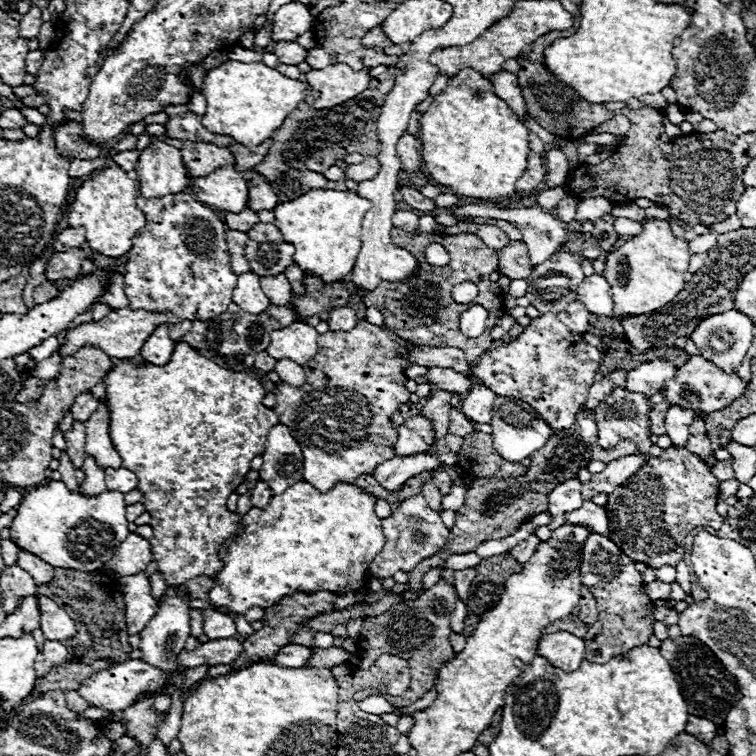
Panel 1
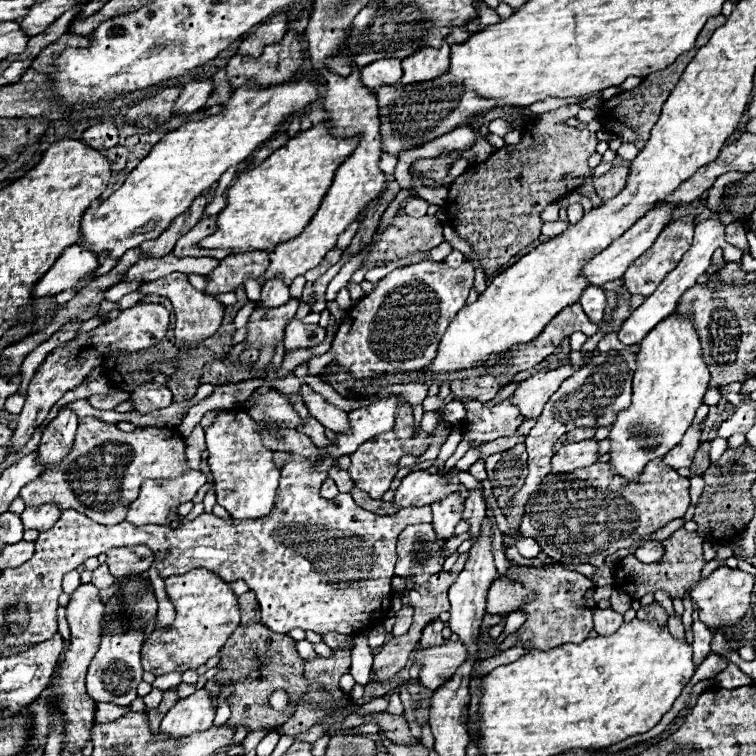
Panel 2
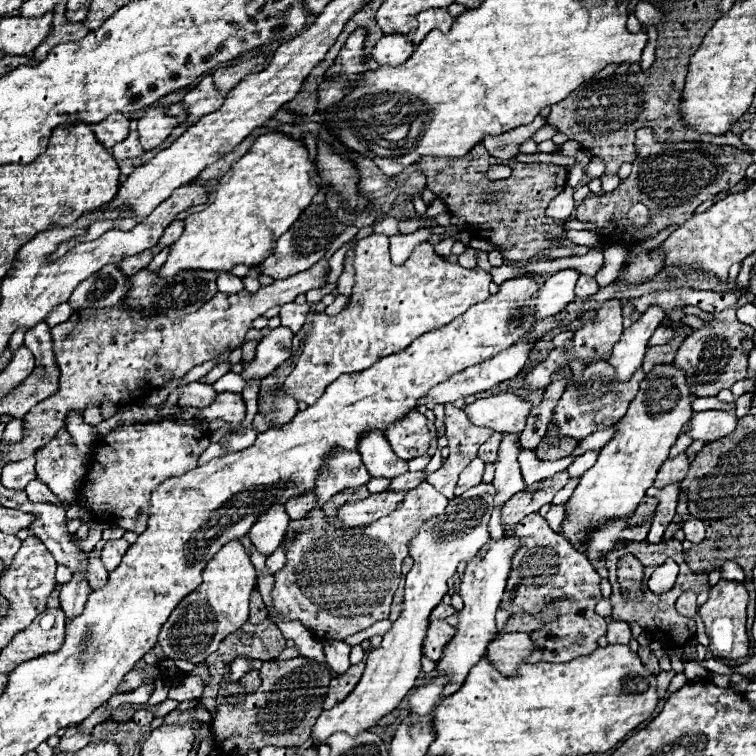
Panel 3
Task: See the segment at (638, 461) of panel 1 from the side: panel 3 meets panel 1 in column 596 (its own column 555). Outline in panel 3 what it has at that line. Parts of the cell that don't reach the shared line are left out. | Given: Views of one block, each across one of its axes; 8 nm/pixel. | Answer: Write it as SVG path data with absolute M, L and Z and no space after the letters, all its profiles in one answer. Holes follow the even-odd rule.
M562 470L558 474L554 474L552 478L546 478L542 480L542 488L540 490L534 490L534 492L518 492L514 494L502 508L502 524L508 524L508 526L514 526L518 520L522 520L524 516L532 514L532 512L538 512L540 506L544 504L550 504L554 494L564 488L568 484L570 476L568 476L568 470Z

